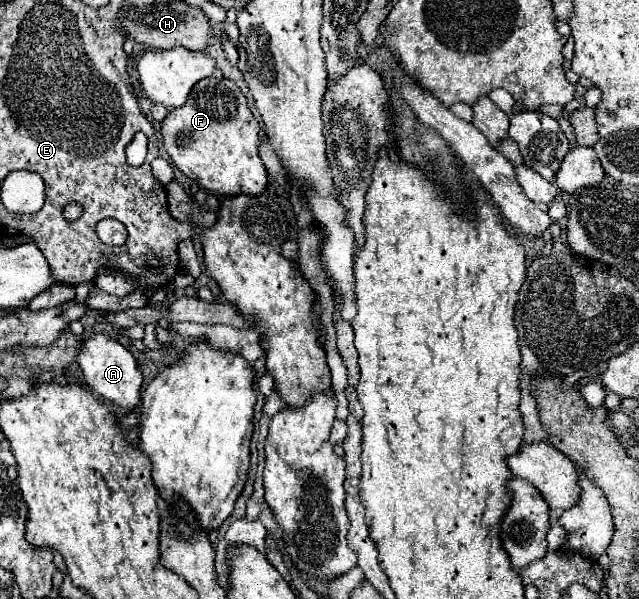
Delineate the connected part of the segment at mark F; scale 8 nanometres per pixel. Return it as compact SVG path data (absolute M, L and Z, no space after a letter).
M202 78L192 88L188 102L166 114L162 122L164 148L172 162L200 188L216 196L256 196L266 184L266 168L258 156L260 124L252 116L246 96L228 78Z

